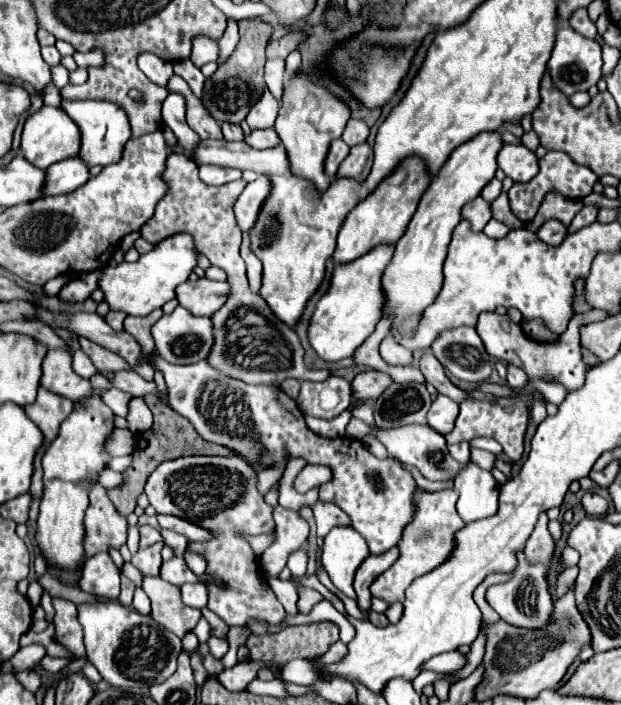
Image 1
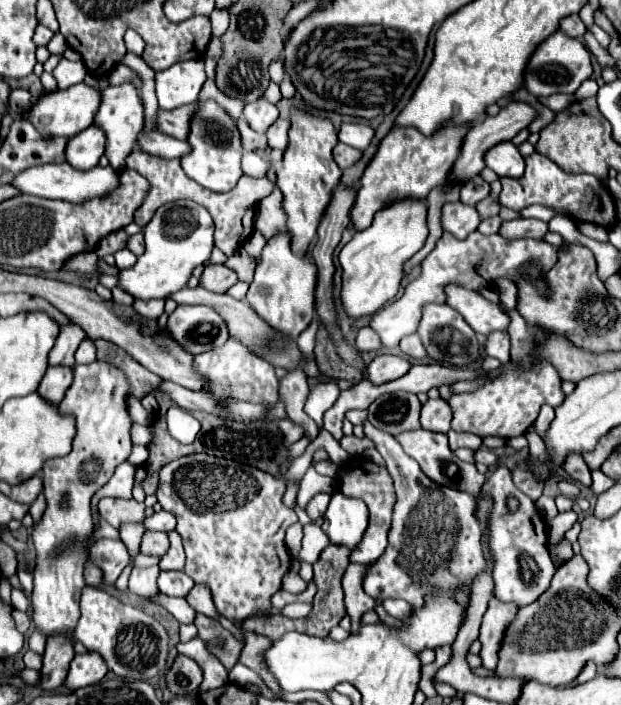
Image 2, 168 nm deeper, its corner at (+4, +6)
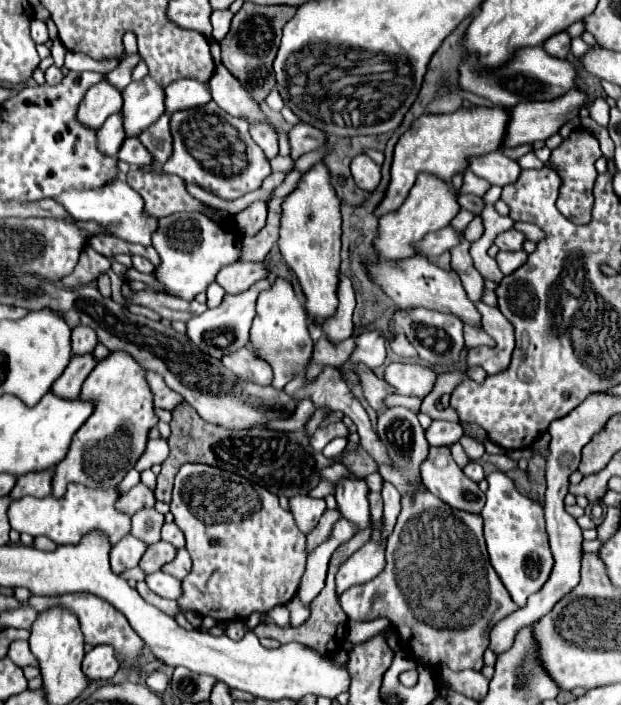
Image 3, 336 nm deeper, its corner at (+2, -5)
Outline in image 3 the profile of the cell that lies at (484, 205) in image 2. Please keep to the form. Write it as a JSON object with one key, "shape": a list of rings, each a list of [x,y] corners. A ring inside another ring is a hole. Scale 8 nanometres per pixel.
{"shape":[[[475,216],[473,220],[471,220],[471,224],[465,228],[465,238],[469,240],[469,242],[473,242],[473,240],[477,240],[481,234],[483,234],[483,220],[479,218],[479,216]]]}

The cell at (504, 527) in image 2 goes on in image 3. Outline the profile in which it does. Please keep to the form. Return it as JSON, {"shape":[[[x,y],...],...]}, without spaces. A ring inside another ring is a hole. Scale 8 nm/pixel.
{"shape":[[[491,472],[487,476],[487,482],[487,502],[481,516],[485,520],[485,542],[489,560],[497,576],[505,584],[511,600],[519,608],[523,608],[527,598],[539,592],[539,588],[547,582],[553,566],[543,508],[537,502],[523,496],[515,488],[515,482],[503,472]]]}

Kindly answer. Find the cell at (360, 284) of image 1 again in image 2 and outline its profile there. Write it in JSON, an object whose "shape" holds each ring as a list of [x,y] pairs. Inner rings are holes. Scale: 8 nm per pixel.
{"shape":[[[405,197],[377,211],[373,223],[367,229],[357,231],[339,253],[339,261],[343,265],[341,299],[345,311],[357,319],[377,313],[385,303],[389,303],[399,291],[403,263],[425,245],[427,235],[427,205],[421,199]]]}

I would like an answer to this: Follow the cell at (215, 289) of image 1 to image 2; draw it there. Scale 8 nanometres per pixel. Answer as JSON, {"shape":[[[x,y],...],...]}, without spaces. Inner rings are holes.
{"shape":[[[207,263],[201,277],[201,285],[215,293],[225,293],[235,283],[237,283],[237,273],[221,263]]]}

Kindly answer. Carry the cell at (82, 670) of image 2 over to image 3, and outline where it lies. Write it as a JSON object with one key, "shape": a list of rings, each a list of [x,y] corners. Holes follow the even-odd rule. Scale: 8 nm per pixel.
{"shape":[[[95,646],[83,658],[83,674],[89,680],[111,680],[119,670],[119,662],[111,646]]]}

